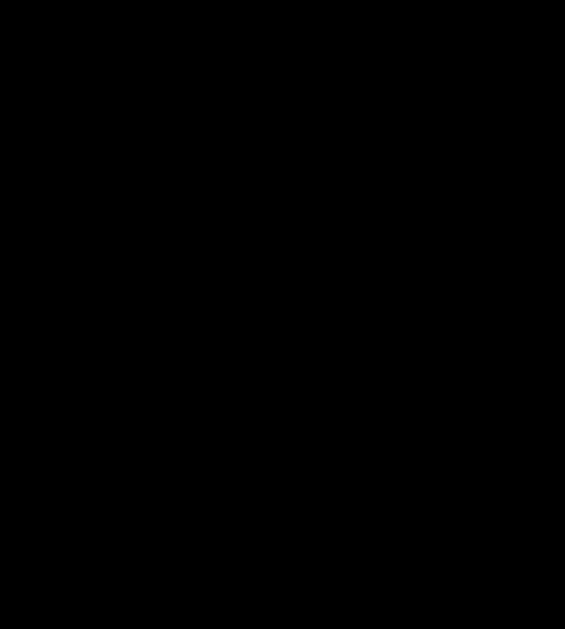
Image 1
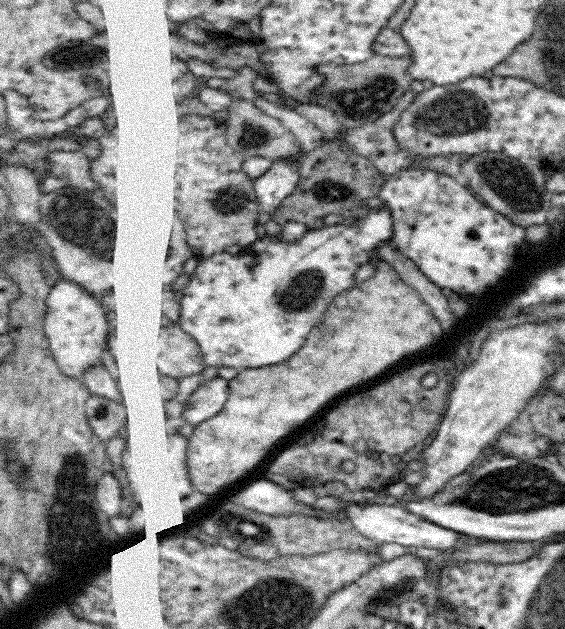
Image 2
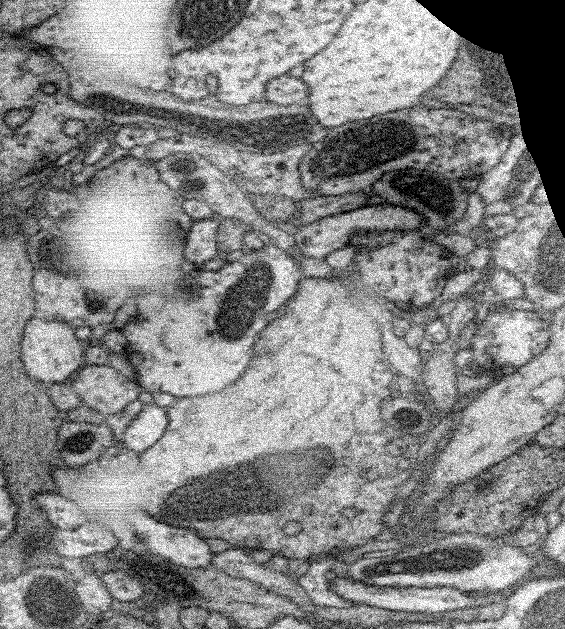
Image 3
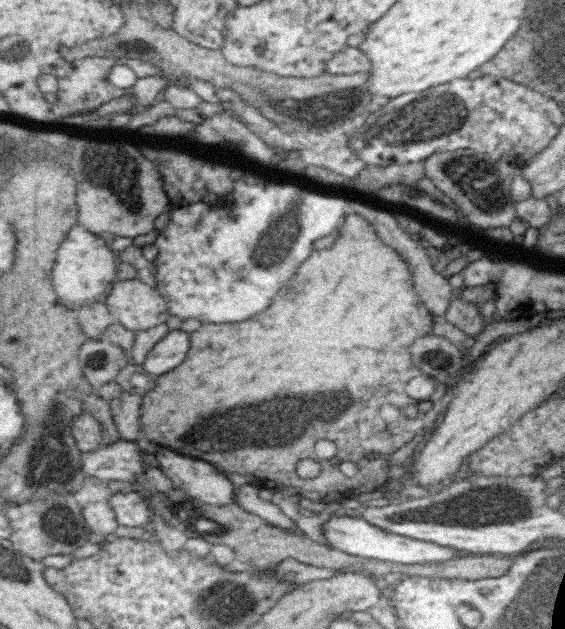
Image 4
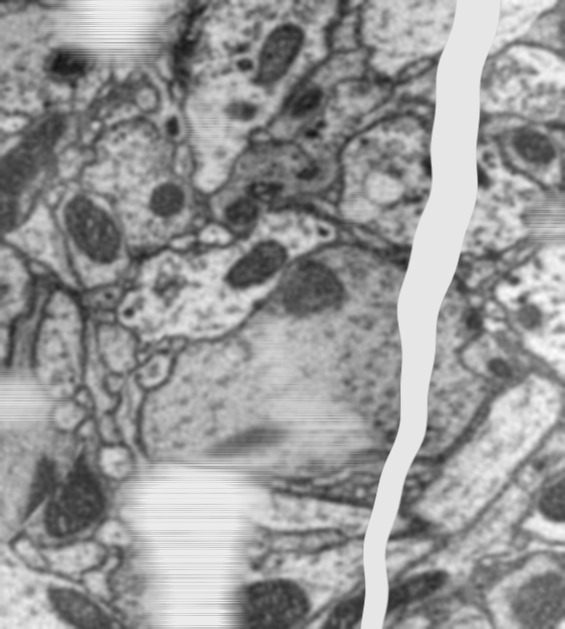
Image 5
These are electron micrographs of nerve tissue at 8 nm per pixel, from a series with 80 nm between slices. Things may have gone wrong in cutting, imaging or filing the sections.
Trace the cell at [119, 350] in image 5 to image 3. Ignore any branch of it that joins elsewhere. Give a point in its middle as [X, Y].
[103, 388]

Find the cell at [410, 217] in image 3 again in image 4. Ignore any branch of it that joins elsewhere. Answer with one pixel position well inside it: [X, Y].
[223, 264]

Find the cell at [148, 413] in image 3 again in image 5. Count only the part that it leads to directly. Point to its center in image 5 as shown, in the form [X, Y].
[152, 374]

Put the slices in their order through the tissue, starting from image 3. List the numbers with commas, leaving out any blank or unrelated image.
3, 4, 2, 5

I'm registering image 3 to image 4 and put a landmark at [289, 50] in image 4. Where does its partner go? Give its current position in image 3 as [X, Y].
[241, 80]

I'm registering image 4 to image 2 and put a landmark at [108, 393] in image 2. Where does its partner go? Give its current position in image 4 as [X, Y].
[103, 343]

